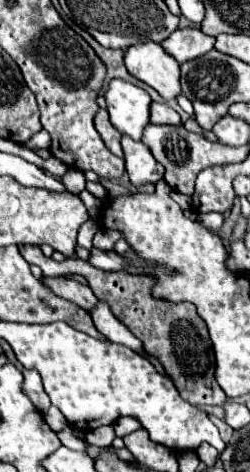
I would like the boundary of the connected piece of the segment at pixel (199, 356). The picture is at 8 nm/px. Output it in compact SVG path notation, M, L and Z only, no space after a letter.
M20 247L20 253L30 265L38 265L44 273L48 273L48 277L72 275L72 273L86 277L96 297L106 301L112 313L116 315L116 319L124 323L144 343L146 353L160 361L160 365L164 367L164 373L172 379L172 383L176 385L184 401L192 405L200 405L200 407L222 405L226 401L222 387L214 379L216 359L212 351L212 341L208 337L206 323L196 313L194 305L154 299L150 295L154 281L146 275L130 275L126 271L110 273L110 271L96 269L88 261L82 261L82 259L66 259L58 263L52 257L44 257L40 247Z

